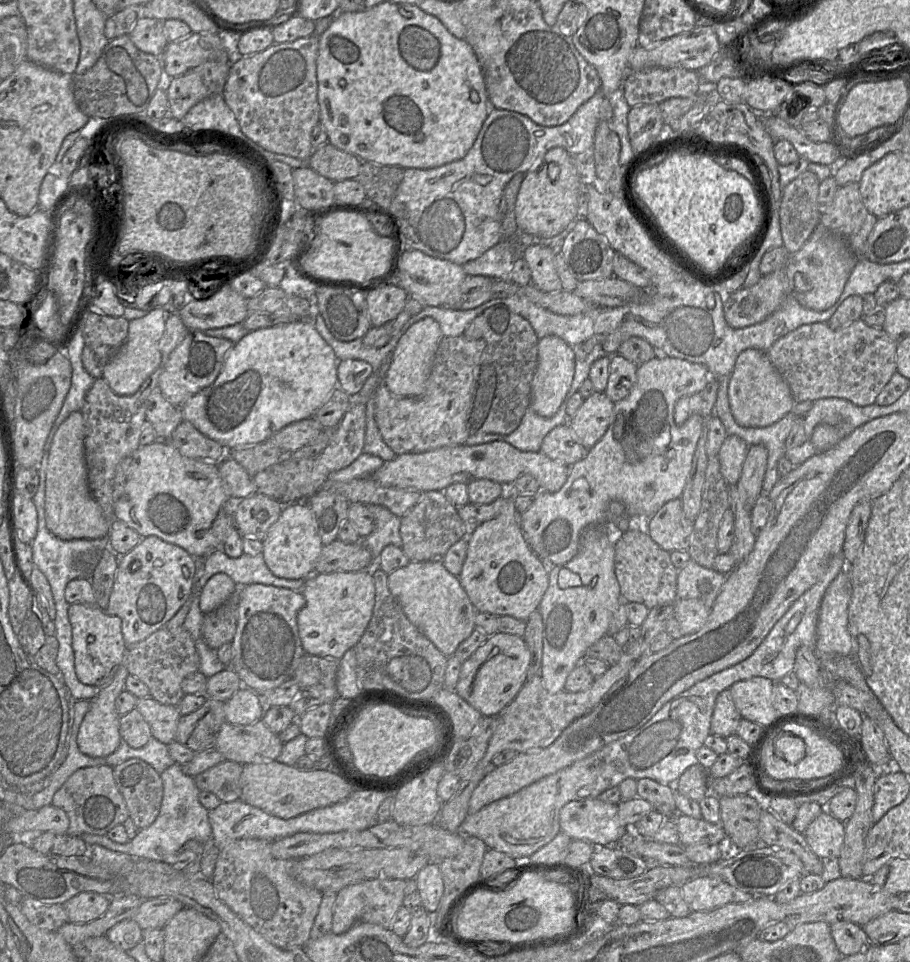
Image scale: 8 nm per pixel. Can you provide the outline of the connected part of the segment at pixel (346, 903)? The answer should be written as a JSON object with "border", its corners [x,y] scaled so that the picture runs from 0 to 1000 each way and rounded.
{"border":[[[405,914],[382,920],[370,927],[364,969],[376,971],[390,959],[409,959],[429,966],[437,945],[443,941],[447,916],[441,914]]]}

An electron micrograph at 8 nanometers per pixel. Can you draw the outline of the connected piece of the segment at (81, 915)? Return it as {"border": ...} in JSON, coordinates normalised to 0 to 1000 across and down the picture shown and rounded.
{"border":[[[90,927],[69,941],[76,959],[98,959],[111,953],[121,941],[122,932],[105,927]]]}

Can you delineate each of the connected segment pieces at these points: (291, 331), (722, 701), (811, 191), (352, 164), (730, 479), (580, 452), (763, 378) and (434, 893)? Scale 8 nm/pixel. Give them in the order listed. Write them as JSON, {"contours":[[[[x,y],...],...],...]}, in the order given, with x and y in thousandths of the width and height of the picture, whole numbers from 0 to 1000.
{"contours":[[[[342,333],[273,345],[256,359],[236,396],[198,423],[201,437],[249,468],[291,459],[310,445],[344,433],[371,402],[371,376]]],[[[801,716],[787,725],[781,744],[780,761],[793,767],[808,764],[815,745],[810,739]]],[[[887,177],[868,189],[860,198],[856,216],[857,238],[860,257],[868,265],[874,264],[889,248],[901,232],[901,220],[898,213],[901,188],[898,183]]],[[[362,148],[344,156],[337,173],[352,182],[373,189],[392,186],[398,167],[391,162],[376,157]]],[[[799,452],[790,467],[790,489],[801,505],[809,504],[814,496],[822,465],[811,453]]],[[[623,440],[609,444],[598,455],[592,468],[607,478],[629,484],[646,471]]],[[[820,363],[810,371],[800,398],[800,416],[809,440],[816,444],[848,442],[867,429],[873,420],[866,399],[847,377],[843,366],[832,363]]],[[[470,897],[458,907],[455,915],[465,945],[473,951],[477,950],[488,925],[482,897]]]]}

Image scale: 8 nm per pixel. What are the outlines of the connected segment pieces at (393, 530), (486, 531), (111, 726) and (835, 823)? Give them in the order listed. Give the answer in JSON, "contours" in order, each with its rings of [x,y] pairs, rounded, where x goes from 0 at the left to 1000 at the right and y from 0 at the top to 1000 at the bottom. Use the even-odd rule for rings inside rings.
{"contours":[[[[408,524],[404,525],[404,529],[411,537],[412,549],[407,556],[397,560],[397,562],[407,573],[410,587],[415,588],[415,579],[422,569],[434,567],[442,571],[441,538],[419,525]]],[[[556,505],[552,512],[549,534],[525,547],[513,558],[514,570],[503,601],[524,635],[545,640],[563,640],[578,646],[588,635],[602,611],[602,588],[584,572],[570,544],[566,529],[564,506]]],[[[136,689],[132,691],[123,708],[108,717],[107,723],[99,728],[99,735],[93,742],[85,764],[85,774],[89,783],[101,788],[115,788],[124,783],[132,773],[131,745],[126,736],[126,728],[136,717],[137,707],[142,700]]],[[[907,842],[889,857],[882,869],[892,886],[908,896],[908,912],[921,910],[918,909],[918,895],[927,875],[927,856]]]]}

